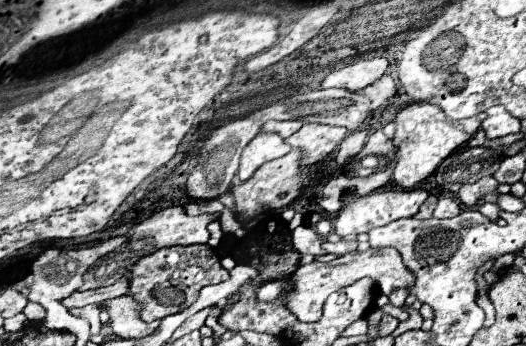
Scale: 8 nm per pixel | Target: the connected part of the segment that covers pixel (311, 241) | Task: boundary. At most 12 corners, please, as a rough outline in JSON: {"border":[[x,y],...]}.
{"border":[[309,228],[293,230],[293,246],[301,254],[325,254],[321,236]]}

